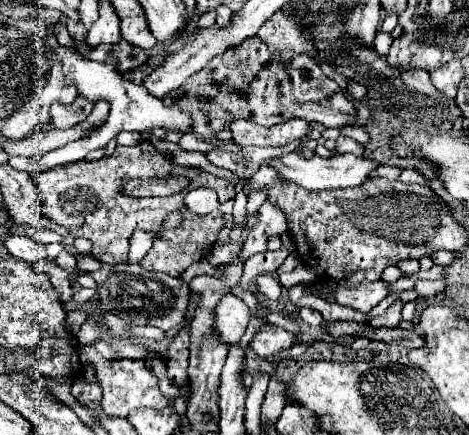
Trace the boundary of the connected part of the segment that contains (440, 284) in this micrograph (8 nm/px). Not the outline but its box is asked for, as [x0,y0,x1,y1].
[414,279,446,299]

